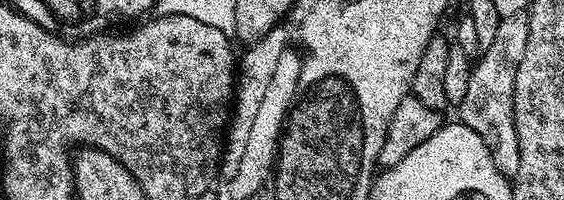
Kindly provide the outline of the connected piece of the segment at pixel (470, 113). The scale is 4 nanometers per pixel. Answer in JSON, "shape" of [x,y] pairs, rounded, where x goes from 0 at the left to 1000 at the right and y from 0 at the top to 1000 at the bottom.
{"shape":[[[839,345],[833,380],[833,440],[826,440],[826,480],[812,515],[814,605],[824,630],[840,640],[858,685],[858,715],[869,735],[879,785],[879,825],[895,875],[913,880],[918,860],[922,745],[918,740],[918,660],[911,590],[911,440],[915,380],[906,345],[878,370],[872,350]]]}

